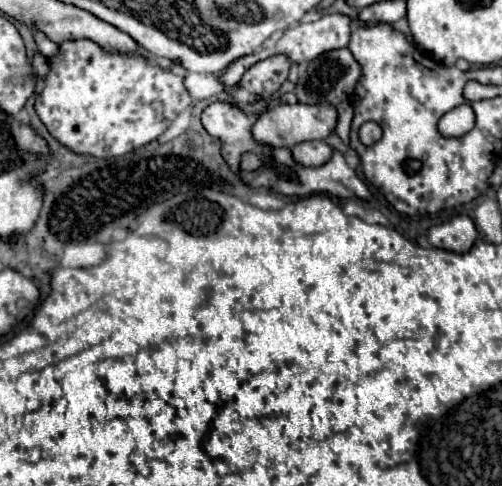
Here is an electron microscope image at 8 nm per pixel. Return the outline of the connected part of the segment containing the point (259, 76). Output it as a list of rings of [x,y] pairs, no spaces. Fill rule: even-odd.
[[[271,56],[251,66],[241,78],[239,86],[253,94],[259,94],[261,98],[271,98],[281,88],[281,84],[287,80],[289,66],[291,64],[287,56]]]

